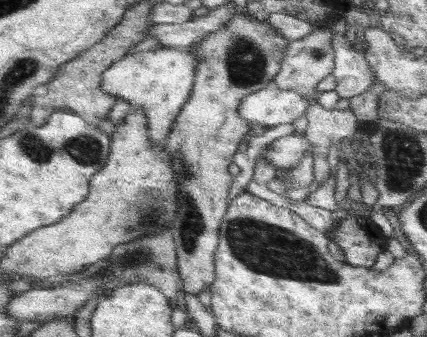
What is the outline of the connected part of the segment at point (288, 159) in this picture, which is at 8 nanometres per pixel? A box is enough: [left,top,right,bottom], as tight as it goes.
[265,133,312,170]

